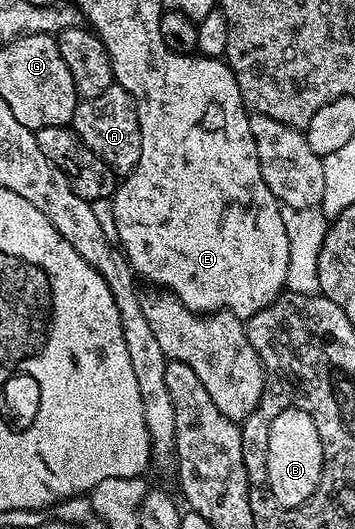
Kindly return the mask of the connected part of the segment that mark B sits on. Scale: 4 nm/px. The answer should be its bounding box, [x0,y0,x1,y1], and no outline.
[265,407,323,510]

